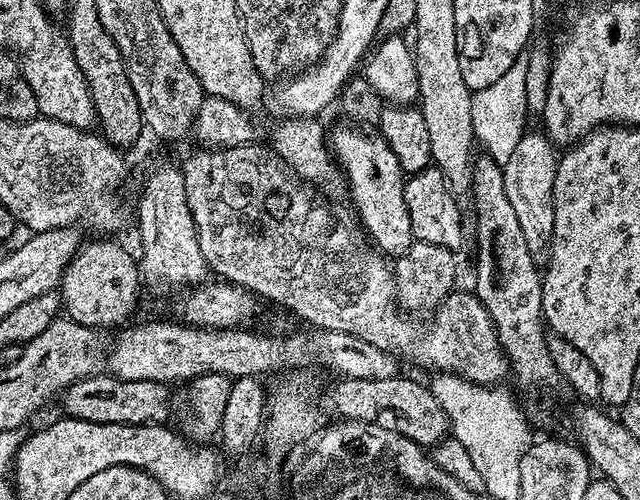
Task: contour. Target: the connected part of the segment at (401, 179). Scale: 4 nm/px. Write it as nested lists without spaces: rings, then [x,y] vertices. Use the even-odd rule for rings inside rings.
[[[351,123],[343,124],[338,126],[333,133],[331,130],[330,152],[335,164],[342,170],[343,176],[344,173],[348,176],[348,193],[352,196],[352,205],[356,208],[361,223],[368,231],[368,233],[366,232],[367,240],[385,258],[401,257],[412,246],[414,240],[410,227],[410,211],[406,211],[406,195],[404,194],[406,175],[402,171],[402,167],[398,167],[398,159],[394,156],[394,151],[390,151],[388,144],[379,135],[372,131],[365,131]]]

